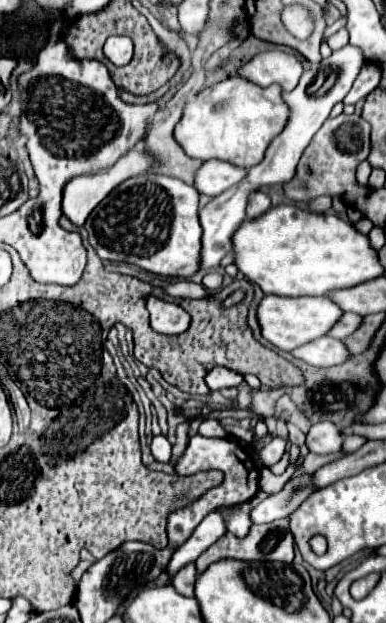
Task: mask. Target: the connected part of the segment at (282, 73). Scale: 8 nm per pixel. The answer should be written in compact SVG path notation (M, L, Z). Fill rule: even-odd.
M268 50L256 54L246 66L240 68L240 76L252 80L258 86L280 84L286 92L292 90L304 72L302 58L284 50Z

